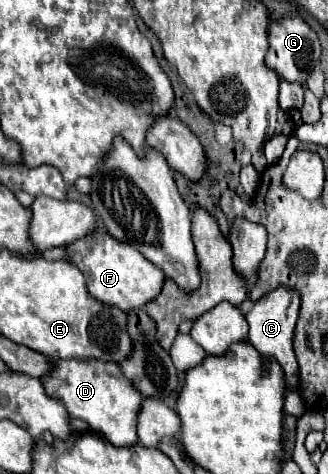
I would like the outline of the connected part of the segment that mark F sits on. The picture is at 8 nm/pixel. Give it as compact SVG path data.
M103 231L91 233L81 241L67 245L67 255L69 261L75 263L87 277L89 293L97 301L115 305L123 311L131 311L147 305L147 301L153 301L161 293L165 283L165 273L159 267L151 265L135 247L121 245L109 233Z

